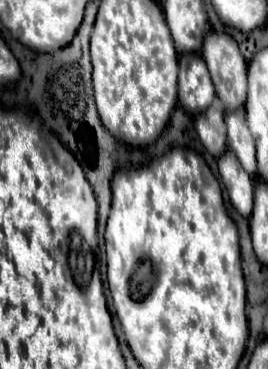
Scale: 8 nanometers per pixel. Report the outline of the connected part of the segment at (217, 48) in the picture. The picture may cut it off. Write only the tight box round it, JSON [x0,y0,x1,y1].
[202,33,246,111]

